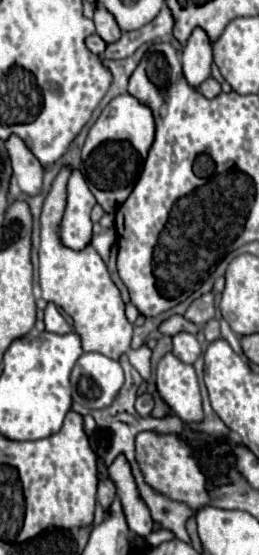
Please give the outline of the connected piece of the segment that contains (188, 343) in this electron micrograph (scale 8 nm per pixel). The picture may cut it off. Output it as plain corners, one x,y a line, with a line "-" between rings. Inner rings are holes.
180,332
180,334
172,336
172,342
174,342
172,354
176,358
180,358
182,362
186,362
186,364
194,364
194,360
202,354
198,338
190,332

